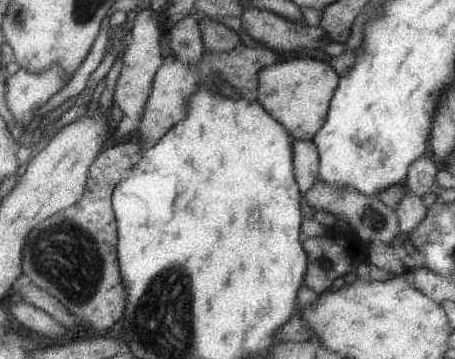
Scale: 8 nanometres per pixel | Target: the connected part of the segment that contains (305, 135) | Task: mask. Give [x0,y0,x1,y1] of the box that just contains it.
[254,56,339,141]

